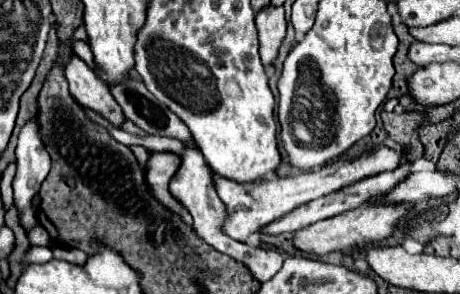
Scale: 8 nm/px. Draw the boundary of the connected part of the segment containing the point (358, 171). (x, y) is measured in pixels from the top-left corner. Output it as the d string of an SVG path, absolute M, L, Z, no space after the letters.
M379 147L371 153L365 153L357 159L349 159L349 161L335 161L333 165L321 167L319 171L313 173L301 173L295 177L283 177L283 179L265 179L265 181L255 181L253 185L241 185L223 177L217 177L213 173L213 181L217 181L217 193L221 197L221 201L227 205L227 223L223 225L223 231L235 239L235 241L245 241L251 233L257 233L263 229L263 225L269 225L271 221L277 221L279 217L287 215L289 211L297 209L299 205L319 199L323 195L329 195L353 181L359 181L363 177L381 173L381 171L391 171L399 165L399 161L405 157L405 151L393 151L389 147Z

